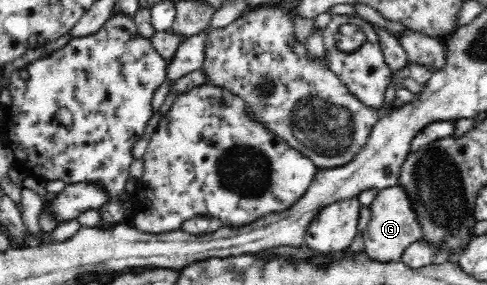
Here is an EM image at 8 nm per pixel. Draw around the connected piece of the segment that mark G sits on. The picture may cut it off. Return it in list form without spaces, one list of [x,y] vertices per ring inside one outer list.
[[[400,185],[381,189],[369,207],[371,218],[362,232],[364,255],[374,262],[400,262],[405,249],[422,240],[422,230],[419,229],[418,220],[414,217],[414,210],[410,209],[406,191],[402,190]]]

